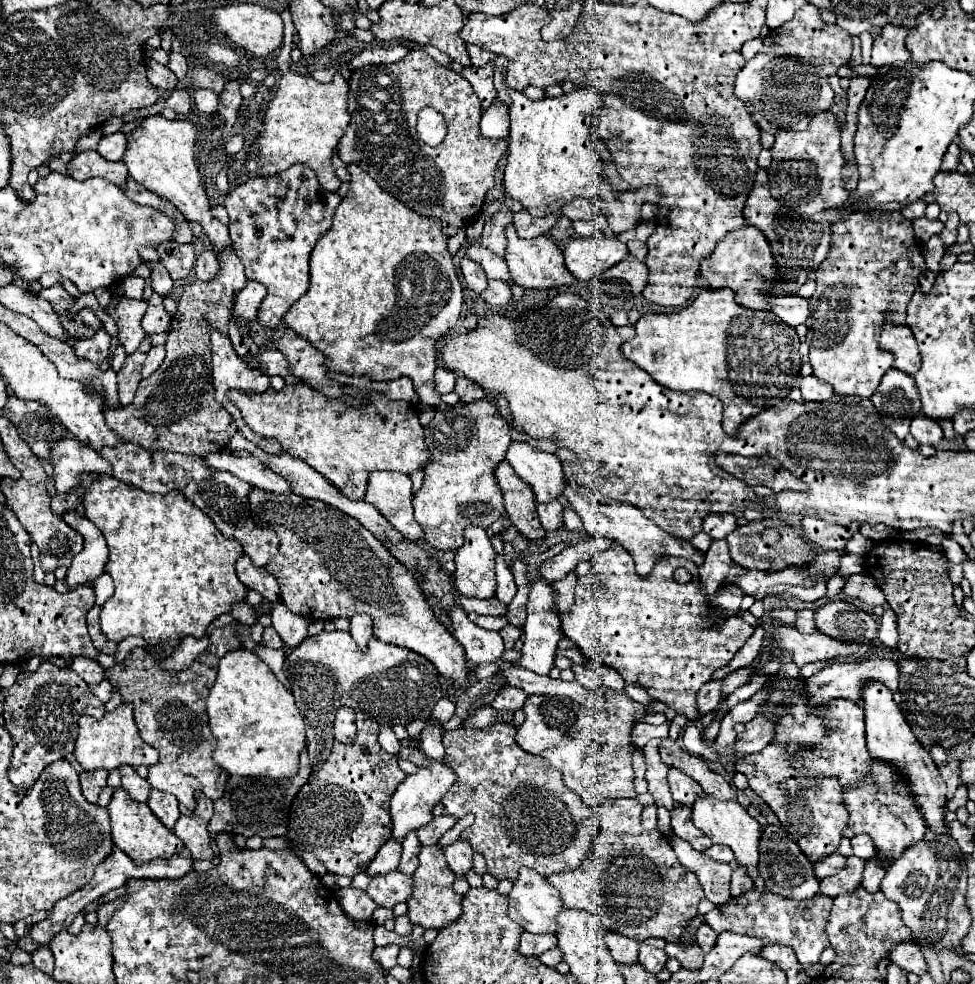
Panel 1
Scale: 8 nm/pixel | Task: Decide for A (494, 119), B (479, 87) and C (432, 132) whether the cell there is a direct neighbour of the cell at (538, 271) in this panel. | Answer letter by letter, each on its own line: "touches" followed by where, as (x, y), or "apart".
A: apart
B: apart
C: apart

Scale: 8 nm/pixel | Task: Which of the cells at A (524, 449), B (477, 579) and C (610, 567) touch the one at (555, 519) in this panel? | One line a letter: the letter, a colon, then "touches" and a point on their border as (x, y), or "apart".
A: touches (547, 501)
B: apart
C: apart

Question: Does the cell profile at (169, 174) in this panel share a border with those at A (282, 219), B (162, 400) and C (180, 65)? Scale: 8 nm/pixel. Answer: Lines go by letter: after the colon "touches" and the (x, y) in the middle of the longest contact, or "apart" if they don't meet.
A: touches (229, 236)
B: touches (223, 248)
C: apart

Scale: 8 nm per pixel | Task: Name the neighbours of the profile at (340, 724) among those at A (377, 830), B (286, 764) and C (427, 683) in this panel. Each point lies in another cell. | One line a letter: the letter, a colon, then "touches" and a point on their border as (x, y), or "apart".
A: touches (354, 735)
B: apart
C: touches (335, 714)

